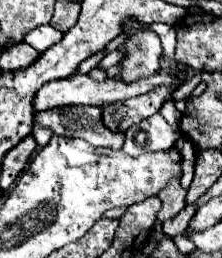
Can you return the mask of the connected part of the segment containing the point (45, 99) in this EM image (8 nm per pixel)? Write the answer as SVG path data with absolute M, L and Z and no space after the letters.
M157 72L155 76L147 76L147 78L137 78L133 82L125 82L121 78L107 78L103 82L93 80L89 74L71 74L69 78L59 78L59 80L51 80L47 84L43 84L35 96L35 110L51 110L51 108L59 108L59 106L73 106L73 104L97 104L97 106L109 106L115 102L123 102L129 100L133 96L141 96L149 90L153 90L159 84L171 84L171 74L167 72Z

